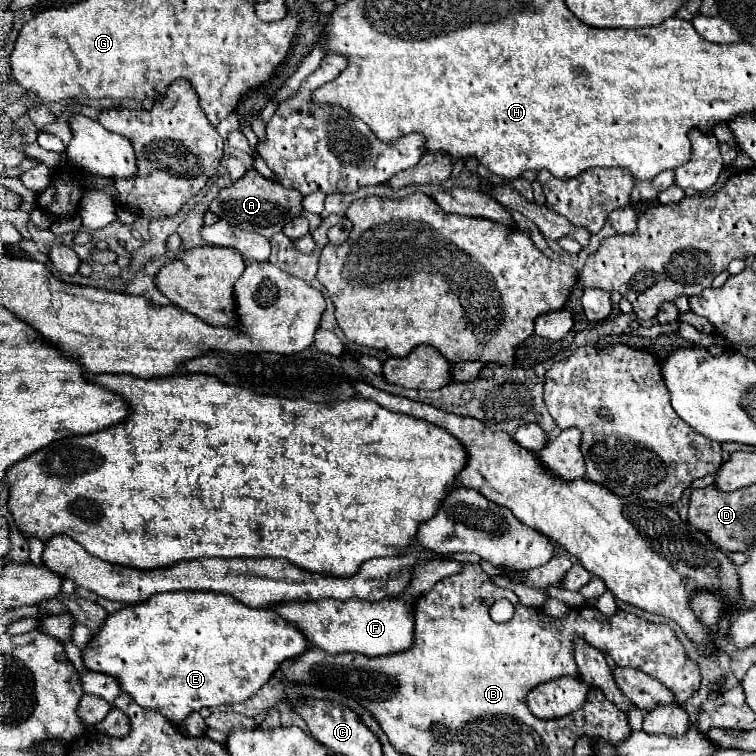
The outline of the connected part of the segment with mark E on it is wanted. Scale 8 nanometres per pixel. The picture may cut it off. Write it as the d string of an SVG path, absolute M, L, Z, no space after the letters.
M170 592L110 614L84 650L84 664L88 670L114 676L134 702L144 708L158 708L178 726L190 712L204 706L248 700L274 676L284 660L292 660L306 650L306 636L270 608L250 608L222 592Z

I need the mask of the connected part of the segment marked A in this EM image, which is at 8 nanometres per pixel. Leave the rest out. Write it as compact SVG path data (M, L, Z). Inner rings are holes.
M248 170L240 180L220 190L220 194L210 202L210 212L220 216L222 220L228 220L228 224L236 224L236 228L272 238L272 234L280 232L288 220L304 212L302 198L304 196L300 192L294 192L274 180L268 180L256 170Z

